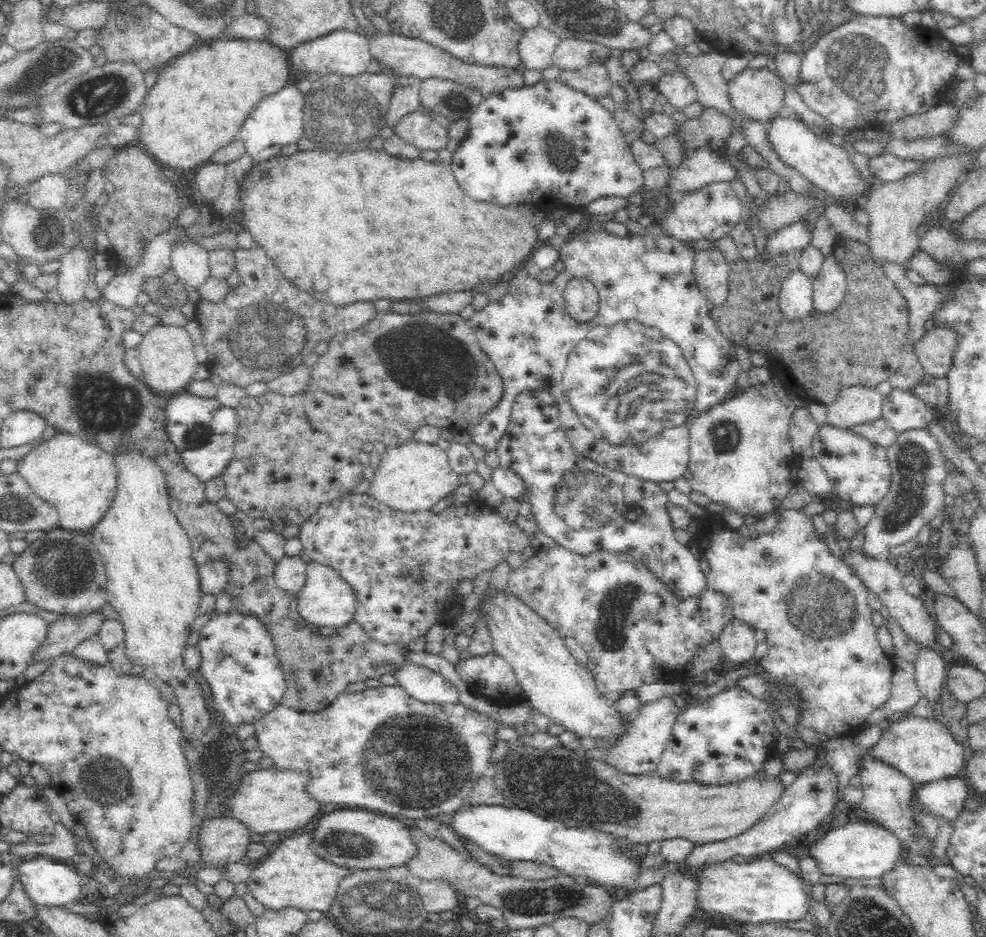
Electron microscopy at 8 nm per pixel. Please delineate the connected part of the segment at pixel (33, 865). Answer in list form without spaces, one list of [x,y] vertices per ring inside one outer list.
[[[44,857],[17,865],[18,879],[36,907],[65,907],[81,894],[80,873],[66,863]]]

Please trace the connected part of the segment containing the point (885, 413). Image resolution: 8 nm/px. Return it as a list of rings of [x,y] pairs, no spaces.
[[[892,388],[892,392],[882,400],[882,416],[888,427],[894,429],[896,436],[914,429],[926,429],[934,420],[940,419],[938,406],[928,406],[916,394],[900,388]]]

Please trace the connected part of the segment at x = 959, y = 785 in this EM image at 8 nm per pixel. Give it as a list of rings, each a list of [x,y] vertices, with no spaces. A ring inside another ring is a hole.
[[[962,776],[946,777],[918,786],[915,798],[921,808],[933,816],[944,818],[951,824],[964,808],[970,788]]]

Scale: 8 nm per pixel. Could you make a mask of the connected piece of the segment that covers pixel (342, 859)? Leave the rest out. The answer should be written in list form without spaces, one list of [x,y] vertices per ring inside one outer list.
[[[365,809],[336,810],[321,816],[313,828],[311,849],[326,861],[350,870],[406,866],[421,854],[412,830],[390,815]]]

